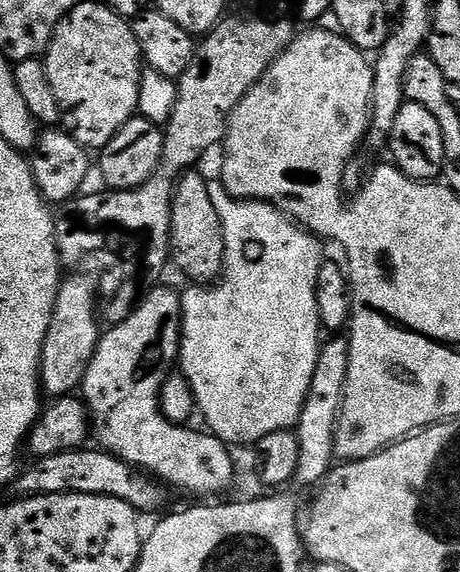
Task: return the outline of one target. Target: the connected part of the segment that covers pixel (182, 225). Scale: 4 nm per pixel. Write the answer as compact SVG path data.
M187 171L178 178L174 187L170 261L190 280L190 283L198 283L194 281L217 282L226 265L224 227L220 223L220 215L216 215L212 195L208 195L209 186L210 181L202 178L198 171Z

